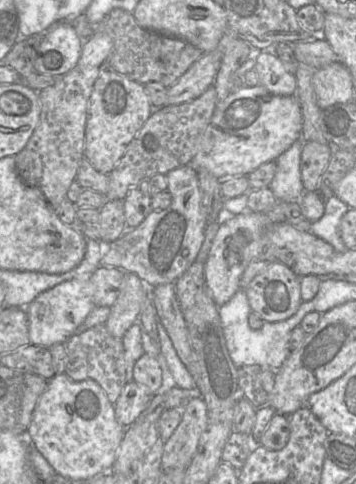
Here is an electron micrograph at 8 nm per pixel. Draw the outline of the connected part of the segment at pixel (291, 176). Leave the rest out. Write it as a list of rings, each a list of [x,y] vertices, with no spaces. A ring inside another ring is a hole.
[[[296,140],[276,160],[276,173],[269,185],[278,201],[296,201],[305,192],[300,174],[303,140]]]

